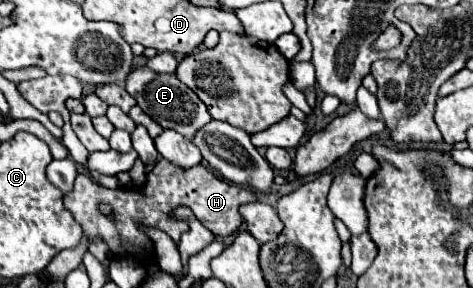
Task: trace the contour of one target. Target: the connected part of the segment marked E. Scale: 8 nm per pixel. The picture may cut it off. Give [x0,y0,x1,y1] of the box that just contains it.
[127,68,211,140]

